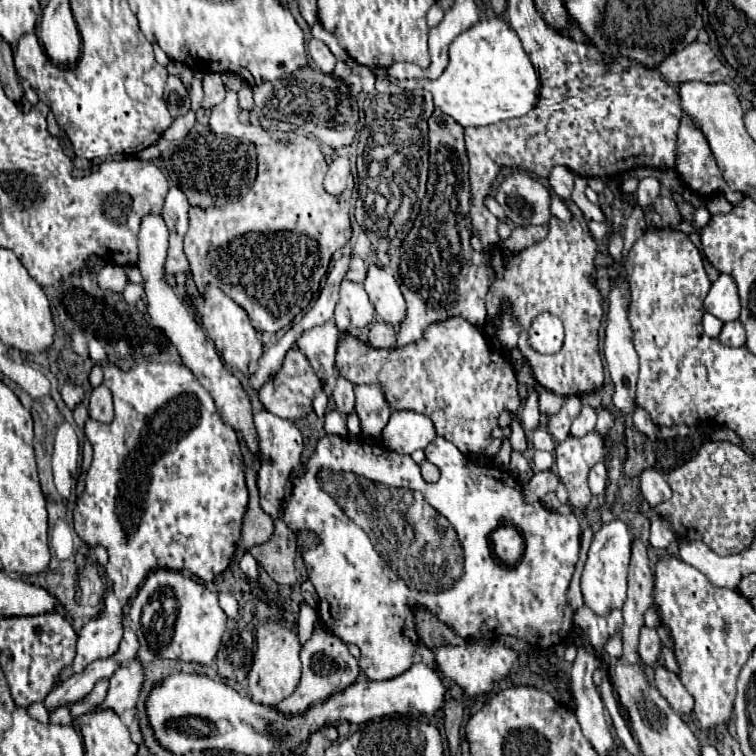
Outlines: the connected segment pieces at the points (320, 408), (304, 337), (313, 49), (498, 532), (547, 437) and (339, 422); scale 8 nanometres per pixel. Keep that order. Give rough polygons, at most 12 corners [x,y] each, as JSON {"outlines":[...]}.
{"outlines":[[[323,390],[316,393],[313,409],[324,417],[328,407],[328,397]],[[327,321],[297,339],[323,385],[337,375],[333,367],[337,333]],[[323,41],[307,43],[313,63],[323,73],[333,73],[335,57]],[[513,525],[491,533],[491,549],[513,567],[523,555],[521,533]],[[547,429],[535,431],[535,449],[553,451],[555,441]],[[339,413],[325,417],[325,431],[345,435],[345,419]]]}

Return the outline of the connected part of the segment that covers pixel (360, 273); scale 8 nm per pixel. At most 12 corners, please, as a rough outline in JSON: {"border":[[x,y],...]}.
{"border":[[363,259],[349,265],[347,279],[363,283],[365,267]]}

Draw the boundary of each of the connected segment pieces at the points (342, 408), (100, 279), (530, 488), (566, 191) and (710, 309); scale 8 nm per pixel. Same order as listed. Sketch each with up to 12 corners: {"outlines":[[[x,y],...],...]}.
{"outlines":[[[337,377],[333,401],[337,411],[349,415],[355,405],[353,385]],[[105,265],[97,273],[101,289],[121,293],[125,271],[121,265]],[[551,471],[535,473],[523,494],[529,503],[555,491],[559,477]],[[555,167],[549,185],[561,199],[571,197],[575,173]],[[719,275],[705,297],[705,311],[723,323],[739,319],[737,283]]]}

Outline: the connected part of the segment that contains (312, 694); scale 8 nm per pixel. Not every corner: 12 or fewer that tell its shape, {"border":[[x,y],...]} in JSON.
{"border":[[321,629],[301,645],[301,683],[277,705],[303,713],[349,687],[359,661],[347,643]]}

